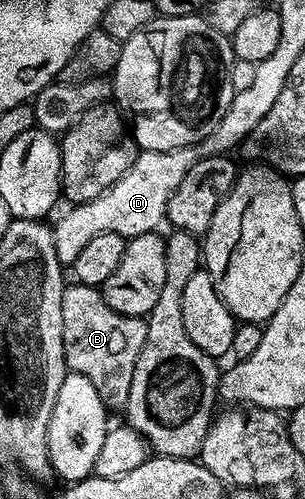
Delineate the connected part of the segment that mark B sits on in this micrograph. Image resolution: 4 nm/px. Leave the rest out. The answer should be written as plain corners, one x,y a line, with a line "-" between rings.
67,285
63,289
62,303
60,304
67,371
71,374
88,376
88,380
92,380
96,392
100,392
100,400
104,405
111,411
121,411
128,404
128,392
132,392
132,372
136,368
140,348
144,348
146,319
145,317
129,318
116,312
103,300
102,291
97,286
73,285

